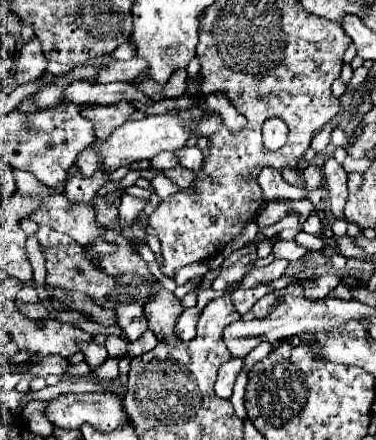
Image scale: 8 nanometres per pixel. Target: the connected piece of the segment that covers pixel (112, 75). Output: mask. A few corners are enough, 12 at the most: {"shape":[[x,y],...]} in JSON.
{"shape":[[142,60],[106,64],[98,82],[132,82],[144,72]]}

